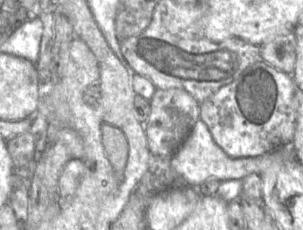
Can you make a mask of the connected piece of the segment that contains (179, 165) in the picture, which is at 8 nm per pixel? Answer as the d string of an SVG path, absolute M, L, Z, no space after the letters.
M199 118L191 133L170 156L172 168L188 183L189 186L198 186L204 181L215 178L220 181L238 179L242 180L252 173L260 174L262 156L232 158L214 141L207 125Z

